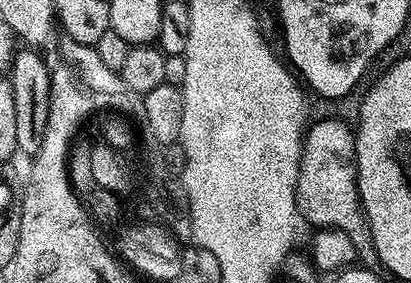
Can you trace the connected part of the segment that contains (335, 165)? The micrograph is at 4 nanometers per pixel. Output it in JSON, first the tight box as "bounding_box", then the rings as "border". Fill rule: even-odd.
{"bounding_box":[296,118,380,267],"border":[[[324,118],[305,129],[296,181],[296,209],[299,217],[303,221],[305,218],[312,228],[346,232],[354,244],[361,267],[380,266],[368,219],[360,207],[360,193],[356,183],[356,136],[349,123],[347,126],[336,118]]]}

